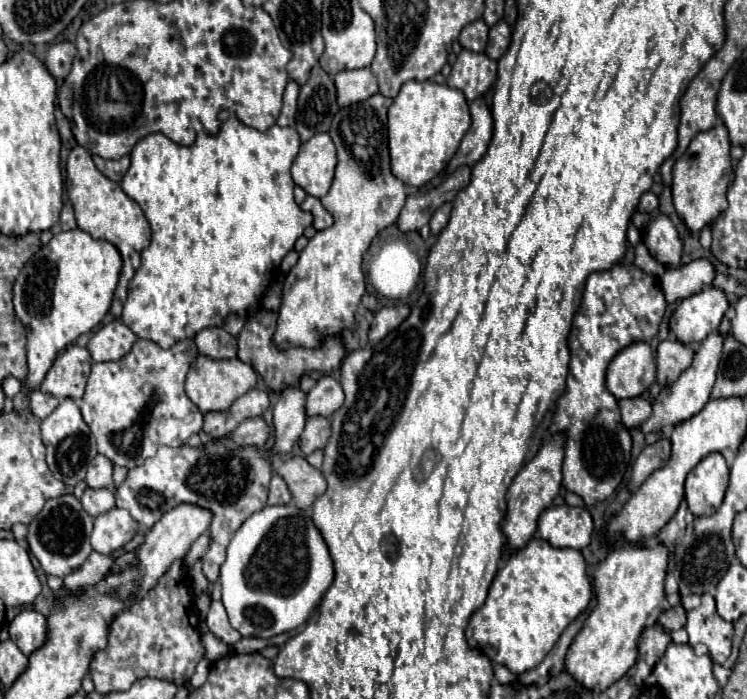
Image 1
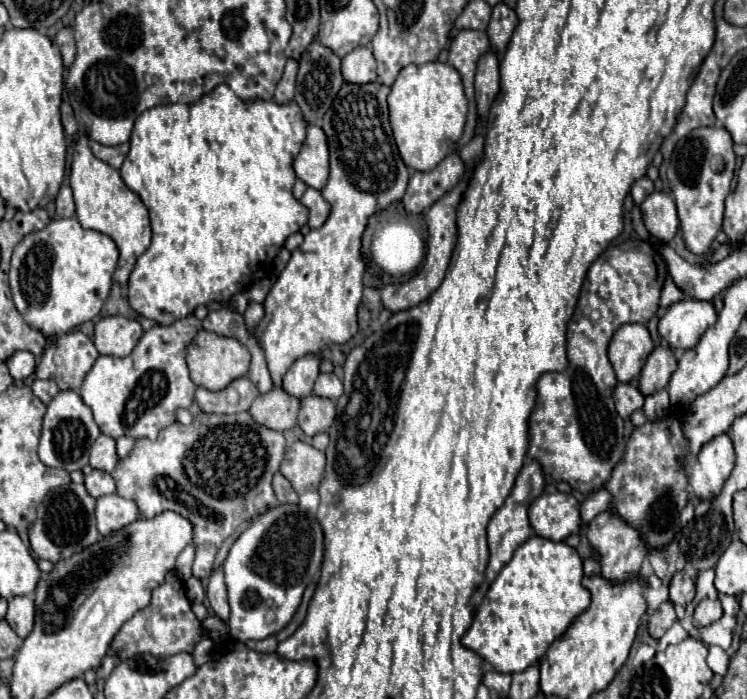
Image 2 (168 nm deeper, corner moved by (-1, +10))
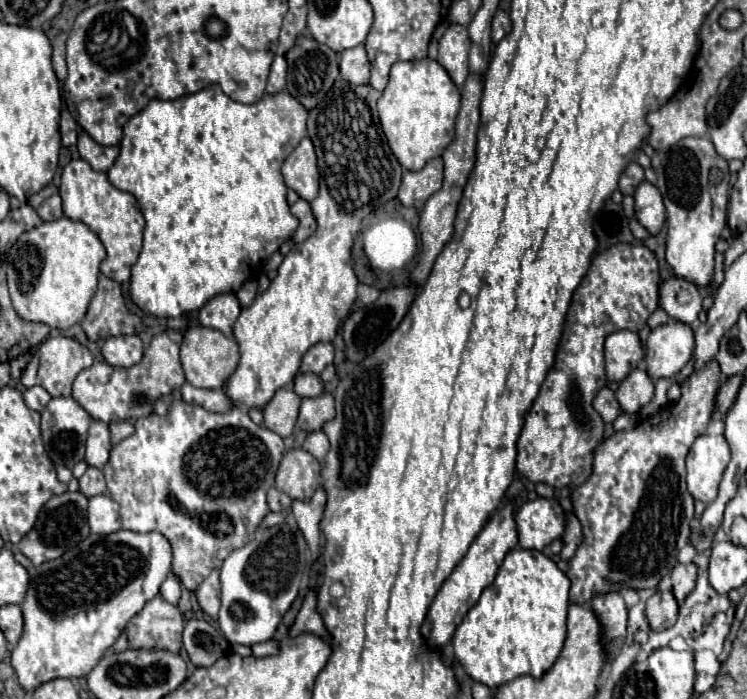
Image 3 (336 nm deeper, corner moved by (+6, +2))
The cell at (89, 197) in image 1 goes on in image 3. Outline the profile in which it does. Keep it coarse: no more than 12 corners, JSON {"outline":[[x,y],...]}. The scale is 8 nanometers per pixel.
{"outline":[[83,159],[65,165],[65,217],[85,223],[127,283],[145,219],[135,197]]}

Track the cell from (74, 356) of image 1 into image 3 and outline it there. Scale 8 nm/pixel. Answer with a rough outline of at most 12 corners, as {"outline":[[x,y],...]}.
{"outline":[[71,337],[39,345],[21,375],[69,397],[75,377],[91,367],[91,351]]}

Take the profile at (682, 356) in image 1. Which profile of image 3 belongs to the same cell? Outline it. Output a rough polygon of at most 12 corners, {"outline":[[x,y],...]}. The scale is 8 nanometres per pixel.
{"outline":[[643,367],[621,381],[615,395],[625,413],[653,399],[655,383]]}

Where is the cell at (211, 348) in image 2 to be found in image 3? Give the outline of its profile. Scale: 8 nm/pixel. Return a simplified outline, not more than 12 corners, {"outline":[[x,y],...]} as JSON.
{"outline":[[189,327],[181,363],[193,387],[221,389],[237,369],[237,343]]}

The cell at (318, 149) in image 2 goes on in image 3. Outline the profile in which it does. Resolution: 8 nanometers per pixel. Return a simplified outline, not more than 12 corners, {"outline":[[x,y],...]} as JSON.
{"outline":[[309,137],[283,163],[283,179],[301,199],[319,191],[317,155]]}

